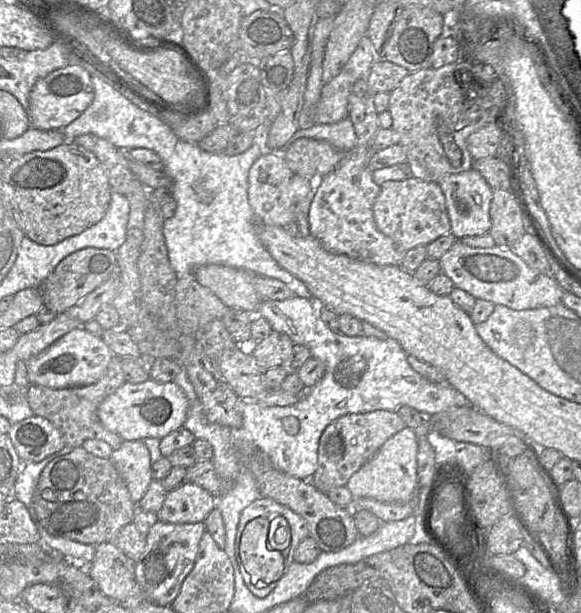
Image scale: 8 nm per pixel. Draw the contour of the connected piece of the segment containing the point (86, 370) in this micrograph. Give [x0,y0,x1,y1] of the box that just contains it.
[28,326,113,389]

